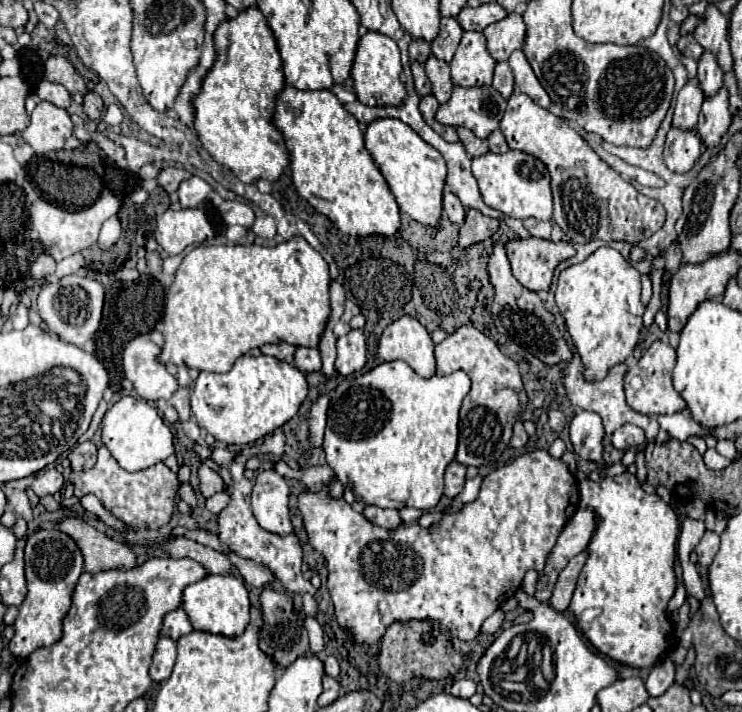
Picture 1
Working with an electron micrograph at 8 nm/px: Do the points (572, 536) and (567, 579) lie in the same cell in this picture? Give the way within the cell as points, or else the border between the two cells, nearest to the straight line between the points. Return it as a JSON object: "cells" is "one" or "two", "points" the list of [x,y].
{"cells":"two","points":[[550,604],[552,592],[560,572],[566,568],[568,562],[574,556],[586,551]]}

